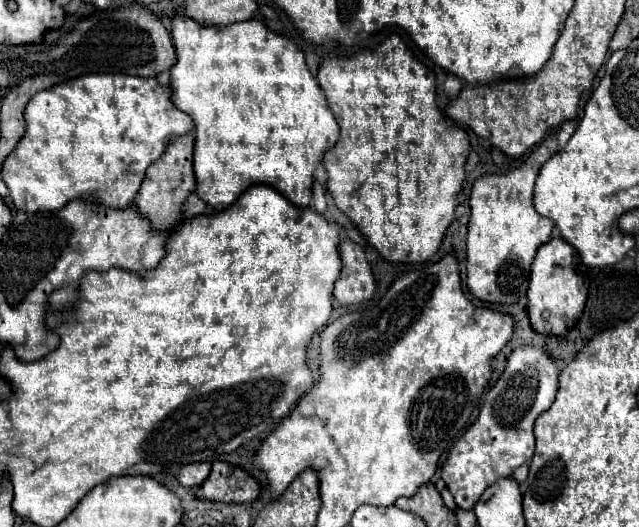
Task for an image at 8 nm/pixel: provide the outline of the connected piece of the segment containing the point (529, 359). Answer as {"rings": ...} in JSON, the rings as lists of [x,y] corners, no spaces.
{"rings":[[[520,346],[510,354],[508,366],[488,390],[476,422],[470,424],[450,448],[442,464],[442,480],[452,492],[458,508],[472,510],[488,486],[500,478],[512,476],[518,466],[530,462],[534,452],[534,420],[554,402],[558,374],[556,358],[546,348]]]}

